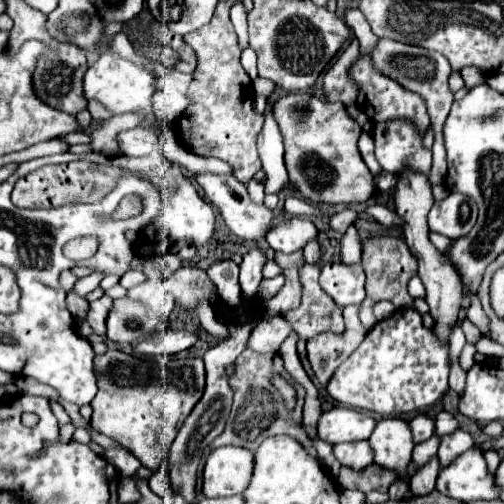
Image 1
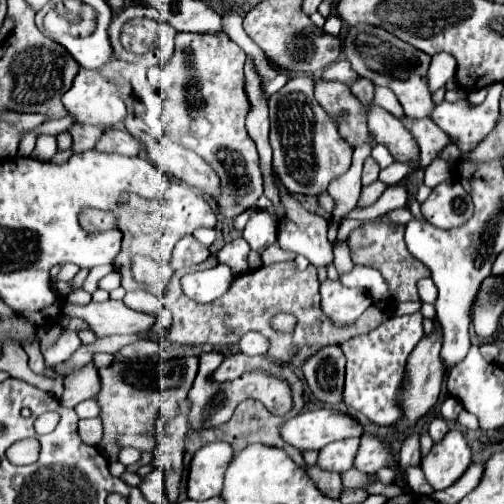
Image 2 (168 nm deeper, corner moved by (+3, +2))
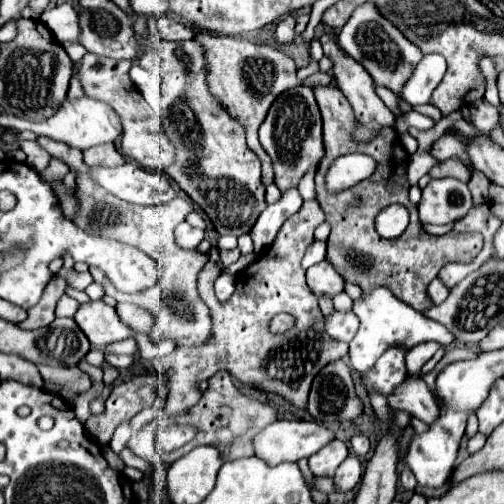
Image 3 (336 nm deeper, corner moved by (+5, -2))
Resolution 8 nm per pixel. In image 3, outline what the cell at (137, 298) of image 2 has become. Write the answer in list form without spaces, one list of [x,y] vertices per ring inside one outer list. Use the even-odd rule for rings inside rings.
[[[119,302],[115,306],[115,310],[117,310],[117,316],[121,318],[121,322],[125,326],[129,326],[135,334],[151,334],[153,332],[155,318],[147,310],[137,308],[133,304],[125,304],[125,302]]]

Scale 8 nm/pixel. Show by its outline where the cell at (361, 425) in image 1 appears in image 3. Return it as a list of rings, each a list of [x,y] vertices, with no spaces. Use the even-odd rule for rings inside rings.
[[[277,420],[253,436],[253,448],[255,448],[257,458],[265,460],[269,466],[277,466],[281,462],[297,462],[301,458],[309,458],[331,440],[333,440],[333,432],[325,426],[319,426],[317,422]]]

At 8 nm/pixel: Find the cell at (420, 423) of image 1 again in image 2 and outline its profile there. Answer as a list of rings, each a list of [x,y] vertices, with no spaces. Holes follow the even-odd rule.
[[[409,434],[401,442],[399,450],[399,464],[405,466],[417,466],[421,462],[421,450],[419,450],[419,434]]]

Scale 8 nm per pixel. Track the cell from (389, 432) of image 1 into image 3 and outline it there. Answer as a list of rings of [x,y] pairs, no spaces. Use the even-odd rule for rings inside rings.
[[[349,456],[335,472],[333,476],[333,484],[335,484],[335,492],[343,492],[343,486],[351,486],[351,482],[359,482],[363,474],[363,468],[361,468],[361,462],[357,456]]]

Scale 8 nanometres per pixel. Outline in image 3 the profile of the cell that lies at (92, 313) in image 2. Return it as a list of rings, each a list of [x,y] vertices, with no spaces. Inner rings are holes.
[[[97,300],[81,304],[73,318],[87,334],[89,342],[101,350],[107,344],[125,340],[133,334],[129,328],[125,328],[125,324],[121,324],[121,320],[117,320],[115,314],[115,308],[107,306],[103,300]]]

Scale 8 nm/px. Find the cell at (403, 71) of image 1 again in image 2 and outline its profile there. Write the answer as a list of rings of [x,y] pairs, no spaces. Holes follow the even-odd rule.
[[[357,24],[349,28],[349,34],[345,38],[345,54],[359,76],[371,80],[375,86],[391,88],[407,116],[431,116],[435,102],[427,86],[427,70],[431,64],[429,54],[405,44],[403,40],[391,36],[389,32],[383,32],[381,28],[371,28],[369,24]]]

